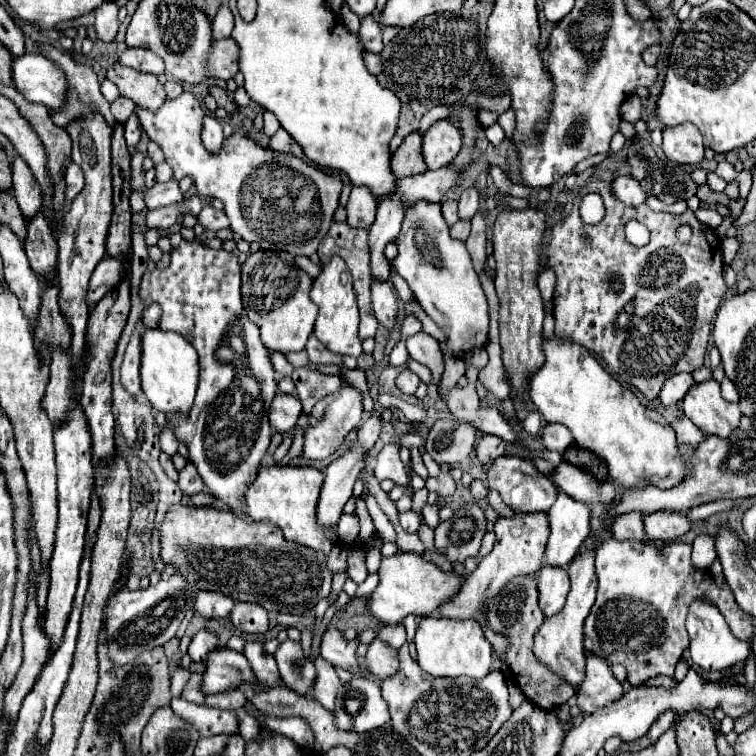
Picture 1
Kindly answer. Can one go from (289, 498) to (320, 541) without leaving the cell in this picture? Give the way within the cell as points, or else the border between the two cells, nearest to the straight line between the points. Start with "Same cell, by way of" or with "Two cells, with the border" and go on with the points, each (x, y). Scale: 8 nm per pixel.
Same cell, by way of (299, 519)

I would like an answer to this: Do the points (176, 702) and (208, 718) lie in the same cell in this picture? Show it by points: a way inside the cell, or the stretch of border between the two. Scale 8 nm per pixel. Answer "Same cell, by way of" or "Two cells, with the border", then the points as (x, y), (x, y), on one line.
Same cell, by way of (192, 713)

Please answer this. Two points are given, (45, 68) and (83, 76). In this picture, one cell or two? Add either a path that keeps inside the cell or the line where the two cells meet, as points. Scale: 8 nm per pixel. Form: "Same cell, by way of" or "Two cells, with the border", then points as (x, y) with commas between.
Two cells, with the border (42, 53), (64, 71), (68, 81), (64, 110), (51, 113)

